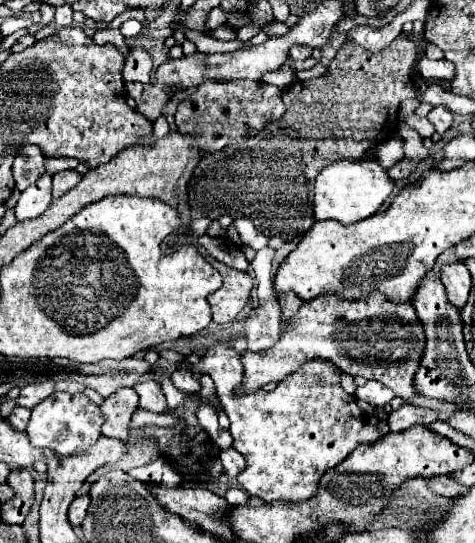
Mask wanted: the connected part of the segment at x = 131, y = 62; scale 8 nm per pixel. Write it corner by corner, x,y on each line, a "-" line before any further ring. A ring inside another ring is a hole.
133,46
133,54
125,60
123,80
125,82
143,82
143,84
147,84
149,76
151,76
151,58
149,58
149,54
143,48

